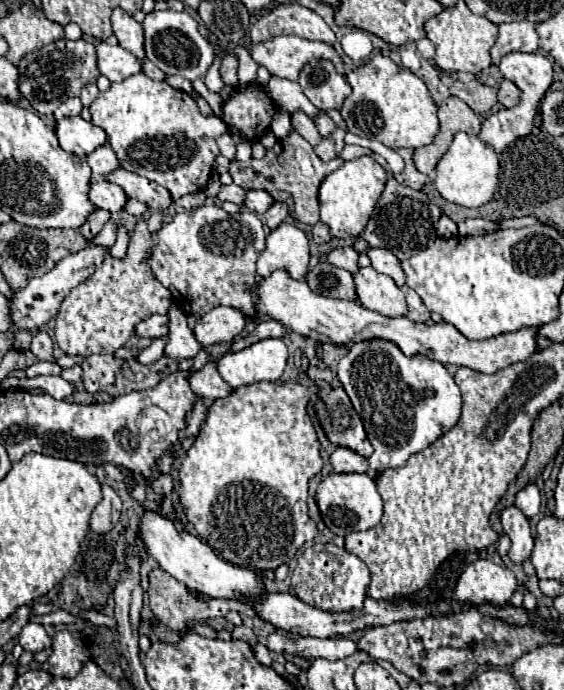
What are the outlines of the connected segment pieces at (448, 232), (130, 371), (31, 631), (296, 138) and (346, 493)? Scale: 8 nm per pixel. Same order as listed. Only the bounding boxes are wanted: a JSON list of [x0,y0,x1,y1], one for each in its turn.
[[437,215,457,237],[81,355,179,395],[17,623,51,653],[229,131,343,227],[315,473,383,535]]

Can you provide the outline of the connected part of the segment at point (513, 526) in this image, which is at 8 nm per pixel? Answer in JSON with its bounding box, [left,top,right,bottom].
[501,505,533,565]

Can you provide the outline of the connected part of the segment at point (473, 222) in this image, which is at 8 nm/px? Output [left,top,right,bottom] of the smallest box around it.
[459,219,501,235]

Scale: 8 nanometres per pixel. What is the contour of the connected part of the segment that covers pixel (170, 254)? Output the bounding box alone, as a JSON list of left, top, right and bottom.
[147,203,265,319]

